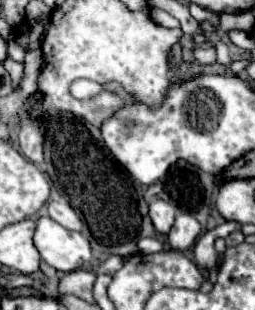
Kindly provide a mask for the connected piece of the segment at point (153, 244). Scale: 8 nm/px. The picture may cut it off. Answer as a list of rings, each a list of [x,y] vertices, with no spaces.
[[[142,238],[138,242],[138,250],[142,254],[150,254],[150,252],[160,252],[162,250],[162,242],[158,238]]]

